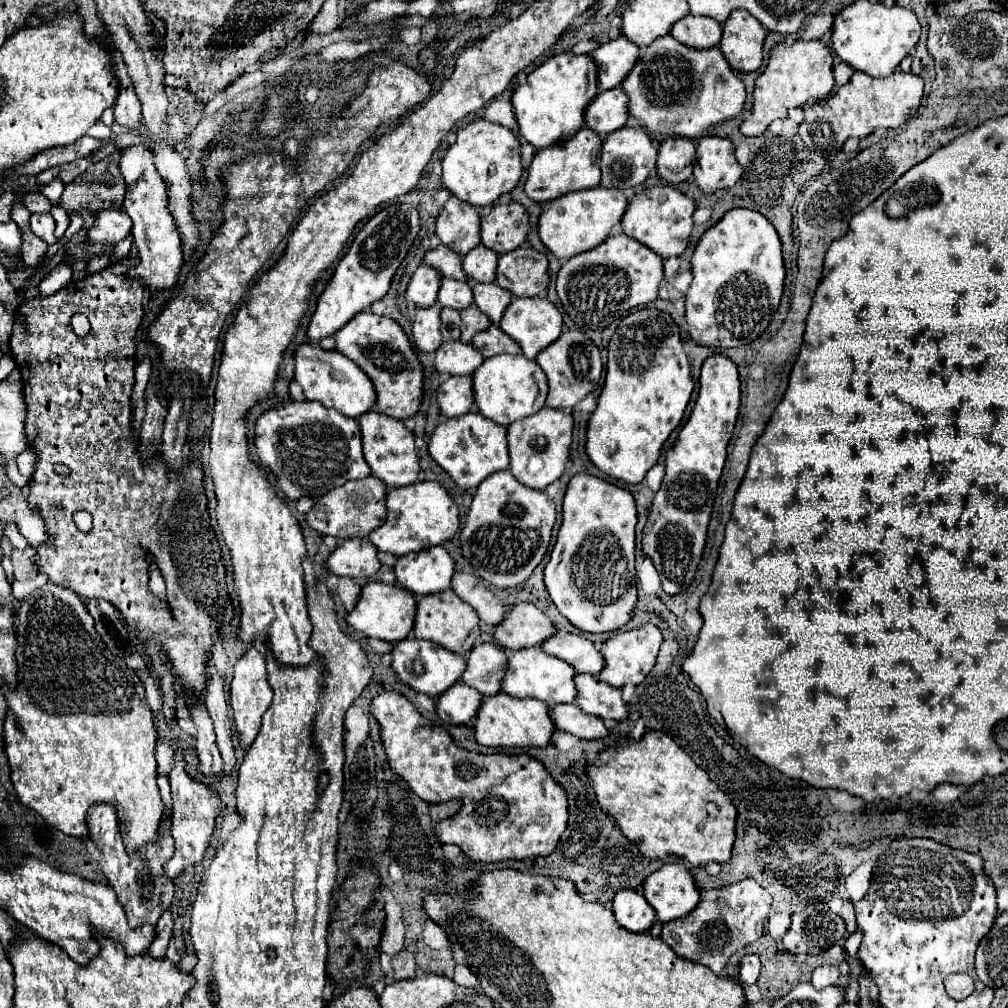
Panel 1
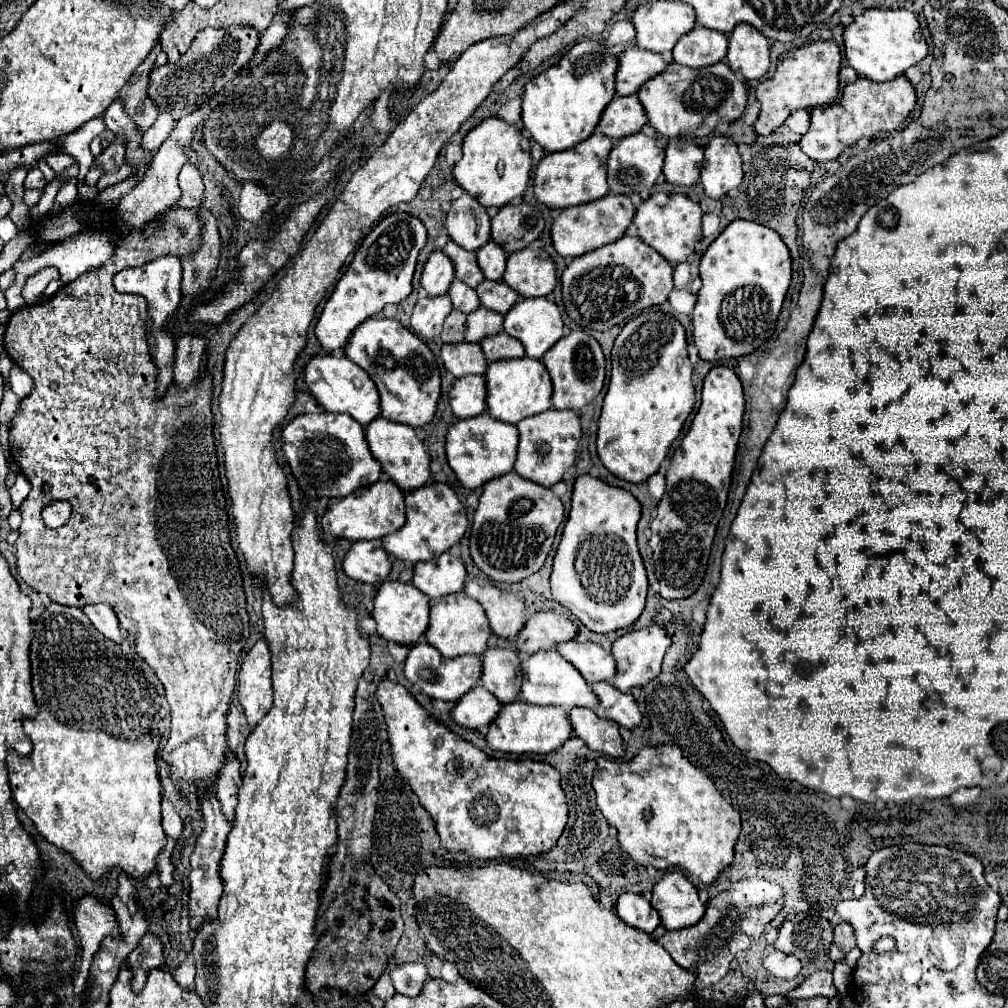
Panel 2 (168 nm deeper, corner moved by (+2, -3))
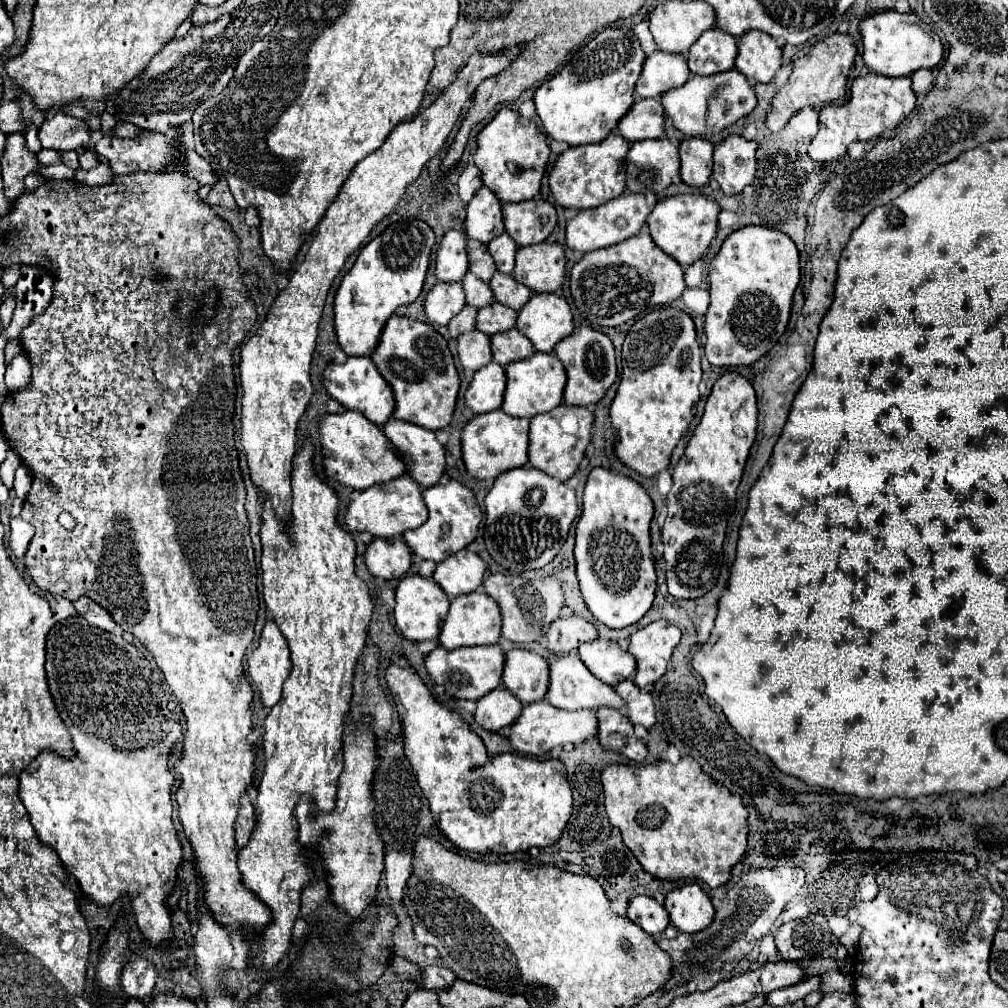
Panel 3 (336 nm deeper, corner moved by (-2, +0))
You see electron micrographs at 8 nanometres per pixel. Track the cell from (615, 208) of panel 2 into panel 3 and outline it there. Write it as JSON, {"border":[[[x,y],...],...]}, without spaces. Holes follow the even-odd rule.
{"border":[[[631,192],[621,194],[615,200],[609,200],[597,208],[583,210],[573,220],[569,220],[567,222],[567,246],[577,252],[591,252],[597,248],[619,244],[627,240],[629,236],[635,236],[647,222],[649,214],[651,214],[651,208],[647,206],[643,194],[631,194]]]}

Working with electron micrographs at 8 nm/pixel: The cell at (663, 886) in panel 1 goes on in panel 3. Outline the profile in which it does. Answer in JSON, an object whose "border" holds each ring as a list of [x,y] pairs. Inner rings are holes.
{"border":[[[685,884],[675,888],[665,898],[665,910],[679,932],[701,932],[713,922],[711,898],[699,888],[699,884]]]}

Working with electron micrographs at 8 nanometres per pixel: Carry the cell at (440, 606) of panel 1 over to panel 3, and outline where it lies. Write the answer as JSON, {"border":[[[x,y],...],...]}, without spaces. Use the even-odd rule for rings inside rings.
{"border":[[[473,592],[461,598],[451,600],[449,614],[441,628],[439,642],[447,650],[455,650],[461,646],[481,646],[481,644],[497,644],[501,638],[501,610],[499,604],[487,592]]]}

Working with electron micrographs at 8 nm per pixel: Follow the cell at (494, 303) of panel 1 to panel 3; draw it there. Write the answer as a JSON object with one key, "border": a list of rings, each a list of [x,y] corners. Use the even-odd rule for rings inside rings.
{"border":[[[497,272],[493,276],[493,280],[489,282],[489,286],[495,294],[495,300],[513,308],[513,310],[521,310],[531,298],[531,290],[525,284],[517,282],[511,274]]]}

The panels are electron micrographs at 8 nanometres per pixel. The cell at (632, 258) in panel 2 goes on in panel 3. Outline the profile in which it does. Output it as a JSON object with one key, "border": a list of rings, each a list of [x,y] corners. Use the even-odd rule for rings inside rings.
{"border":[[[639,232],[621,244],[587,252],[571,270],[571,294],[577,310],[591,326],[621,326],[639,312],[647,314],[655,306],[671,304],[685,290],[683,268],[665,254],[647,232]]]}

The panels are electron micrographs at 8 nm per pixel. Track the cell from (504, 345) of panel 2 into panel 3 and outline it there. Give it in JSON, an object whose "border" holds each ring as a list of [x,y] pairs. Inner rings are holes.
{"border":[[[517,328],[491,336],[491,350],[493,350],[493,360],[501,366],[507,366],[517,360],[525,360],[535,354],[531,340],[525,338]]]}

